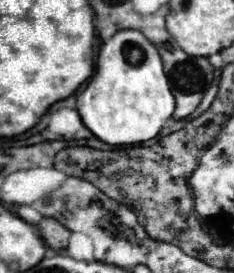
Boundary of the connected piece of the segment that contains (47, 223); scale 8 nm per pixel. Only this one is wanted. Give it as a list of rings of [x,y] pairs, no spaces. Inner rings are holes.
[[[44,217],[36,227],[38,227],[42,239],[44,239],[50,247],[54,247],[54,249],[64,249],[64,247],[68,245],[68,235],[70,235],[70,231],[68,231],[64,225],[60,225],[56,219]]]

